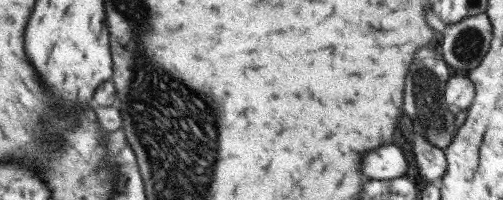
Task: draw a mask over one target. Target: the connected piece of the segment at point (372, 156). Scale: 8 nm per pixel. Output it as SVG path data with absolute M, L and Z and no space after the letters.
M391 143L389 147L378 147L363 157L363 174L368 179L392 180L403 177L409 171L405 153Z

